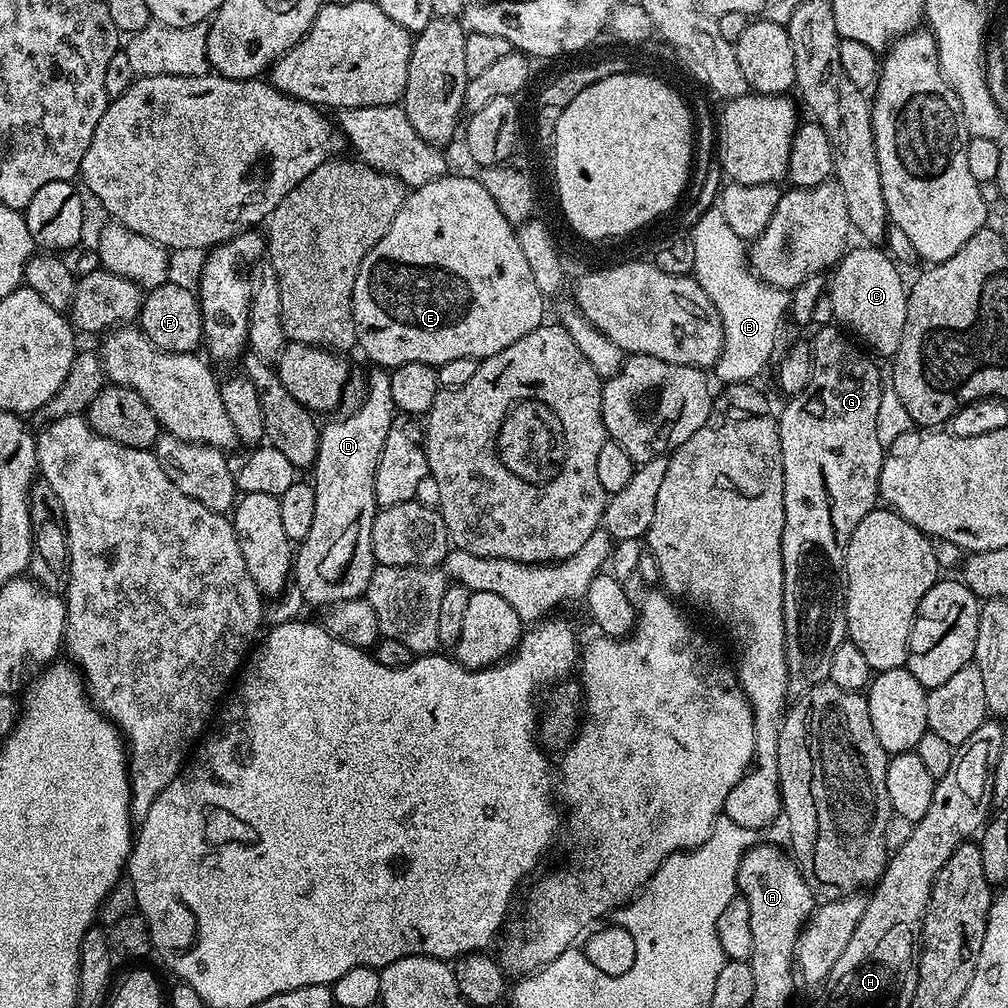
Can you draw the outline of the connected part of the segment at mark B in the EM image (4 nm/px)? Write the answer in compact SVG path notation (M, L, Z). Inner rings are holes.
M718 206L706 209L697 218L696 225L690 231L690 238L694 242L694 278L702 286L702 290L706 290L710 302L714 302L724 327L724 351L714 365L714 373L724 386L755 381L755 376L767 366L768 359L776 348L776 331L780 328L780 319L783 316L785 319L790 308L789 293L766 283L752 271L750 252L745 241L734 234L734 230L730 230L730 222L726 222Z

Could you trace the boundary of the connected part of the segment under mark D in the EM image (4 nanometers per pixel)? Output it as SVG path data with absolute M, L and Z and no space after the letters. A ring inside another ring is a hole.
M384 370L372 371L376 372L368 376L368 393L365 394L364 401L349 416L344 416L341 420L332 420L328 425L325 423L321 427L318 458L311 473L313 476L310 476L315 498L313 525L297 547L292 574L294 586L296 584L303 598L314 606L322 606L321 608L363 597L368 591L376 565L371 541L373 522L378 511L374 494L374 474L378 470L382 446L386 446L386 434L390 434L396 407L394 398L390 398L389 373Z

